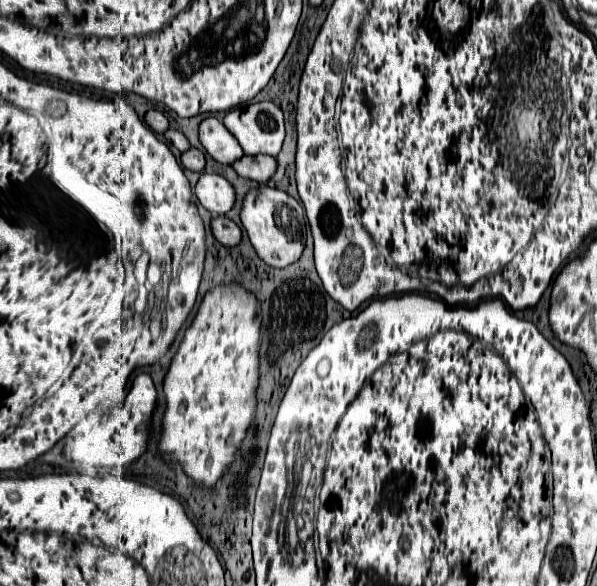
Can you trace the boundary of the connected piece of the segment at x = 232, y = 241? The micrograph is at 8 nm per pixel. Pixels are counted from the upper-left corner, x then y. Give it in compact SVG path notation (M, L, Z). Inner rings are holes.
M214 216L210 226L212 226L214 238L224 246L236 246L240 242L240 238L242 238L240 228L226 216Z

